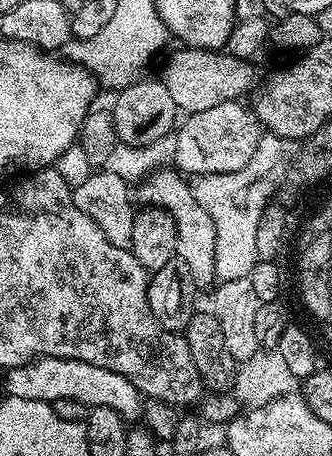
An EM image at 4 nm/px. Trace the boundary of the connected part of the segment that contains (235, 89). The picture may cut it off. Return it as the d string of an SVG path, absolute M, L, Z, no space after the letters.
M179 49L169 56L162 80L166 88L170 88L170 97L174 99L177 111L185 115L206 112L206 108L243 99L243 94L251 88L252 81L253 86L257 81L256 70L249 59L218 50Z

